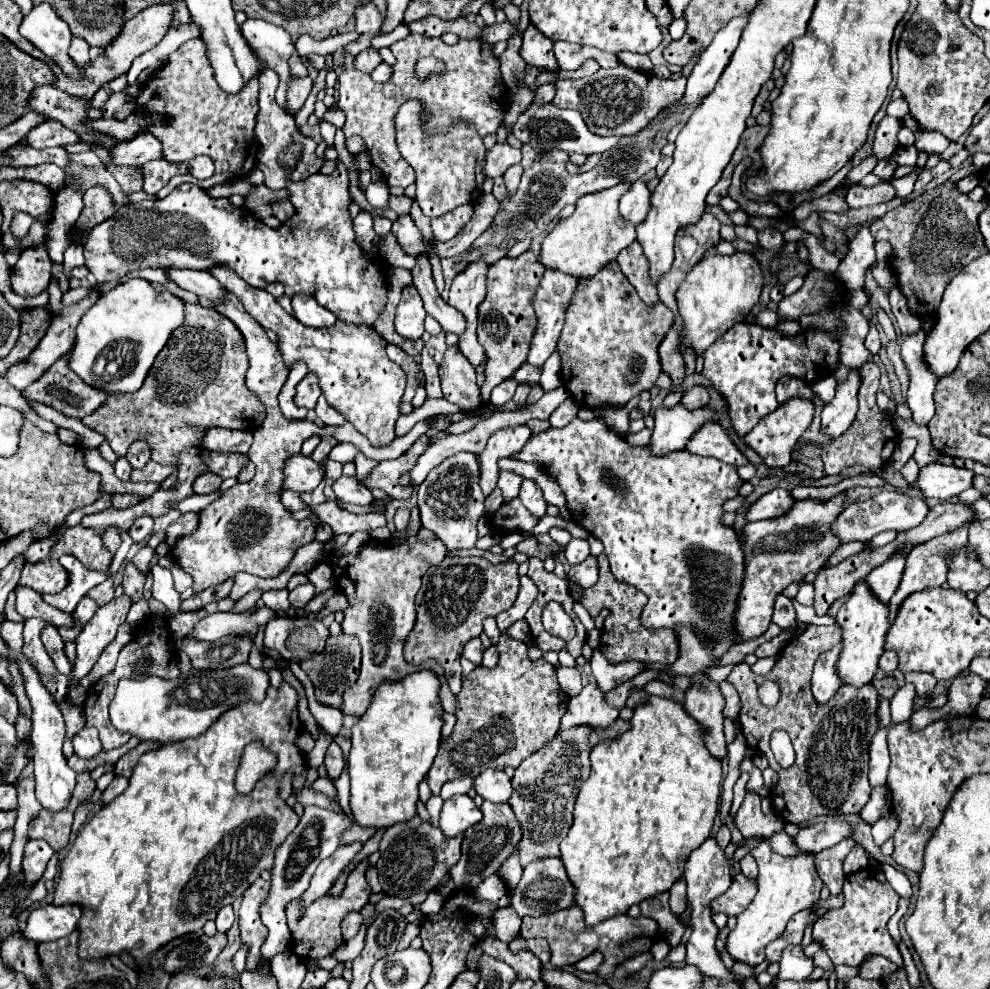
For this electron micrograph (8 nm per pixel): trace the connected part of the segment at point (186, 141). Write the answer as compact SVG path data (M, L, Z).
M200 38L184 42L176 52L168 56L168 64L156 72L156 76L146 82L136 98L126 96L126 106L114 112L114 120L126 120L134 112L148 112L162 116L162 124L148 126L144 132L156 136L162 144L162 158L196 158L206 154L214 160L216 172L212 178L195 179L192 175L179 175L170 179L155 199L166 197L182 183L194 183L201 188L224 184L234 178L248 176L256 168L256 114L258 114L258 78L254 76L240 92L224 92L216 80L210 60L206 56L204 42Z

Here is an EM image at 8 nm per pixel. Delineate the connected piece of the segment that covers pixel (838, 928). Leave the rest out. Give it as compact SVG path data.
M868 866L864 870L848 874L844 880L844 908L828 910L814 924L812 942L818 942L822 946L822 950L828 954L834 966L838 964L858 966L868 954L880 954L890 962L894 962L896 966L902 966L900 950L886 930L890 916L896 912L898 898L900 896L892 890L880 868Z

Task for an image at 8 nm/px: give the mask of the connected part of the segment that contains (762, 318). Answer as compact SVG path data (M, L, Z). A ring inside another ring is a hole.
M762 310L762 312L758 312L758 314L754 316L754 322L756 322L758 326L764 326L764 328L776 328L776 324L778 324L778 314L772 312L772 310Z

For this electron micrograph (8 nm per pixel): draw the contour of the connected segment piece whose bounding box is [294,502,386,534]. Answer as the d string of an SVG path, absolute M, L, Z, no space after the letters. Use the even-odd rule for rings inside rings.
M324 502L314 508L306 508L300 512L294 512L296 520L304 520L310 514L316 514L320 522L326 522L336 534L352 534L358 530L376 530L380 526L386 526L386 516L376 512L366 514L352 514L348 510L342 510L336 502Z

